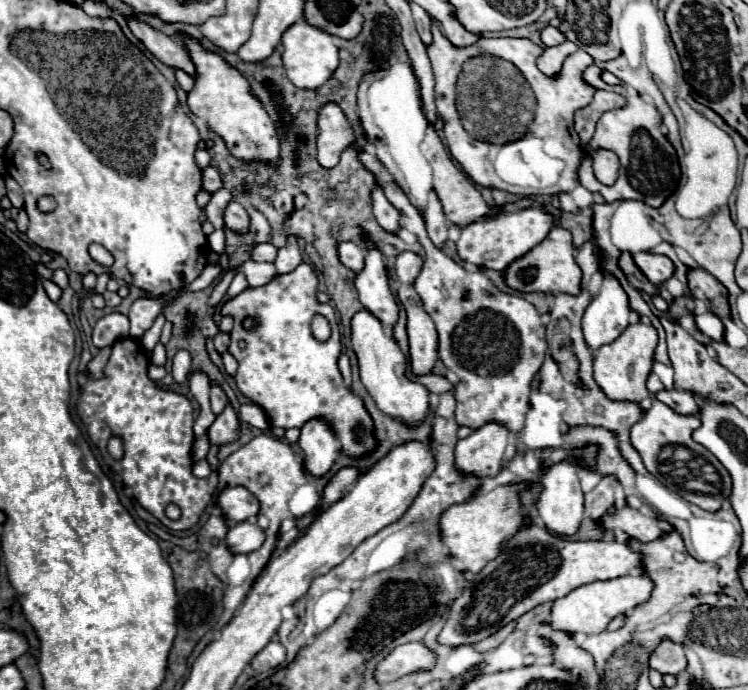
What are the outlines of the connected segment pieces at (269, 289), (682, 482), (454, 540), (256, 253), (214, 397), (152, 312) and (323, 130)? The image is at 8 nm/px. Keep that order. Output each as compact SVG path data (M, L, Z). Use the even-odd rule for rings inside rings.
M300 264L296 270L282 274L282 276L276 276L272 282L268 282L264 286L244 290L242 294L238 294L236 298L228 300L222 306L222 314L230 314L234 318L232 342L230 342L228 350L234 354L234 358L240 364L240 368L236 372L236 384L246 398L250 398L254 404L258 404L266 412L270 426L284 428L284 430L302 428L308 420L322 418L328 422L328 426L334 430L336 438L340 440L342 452L350 458L362 458L362 456L366 456L378 448L378 440L374 436L374 420L370 418L362 398L356 396L342 382L342 376L340 376L340 370L336 364L338 356L342 352L336 314L334 314L334 308L330 304L320 304L316 300L316 290L318 290L318 278L316 278L314 270L308 264ZM316 312L324 314L330 322L332 336L326 342L318 342L312 336L310 322L312 322ZM246 318L254 320L252 328L244 328ZM240 340L246 340L246 348L238 348Z
M652 400L650 410L646 410L646 416L632 426L630 430L630 442L640 454L646 470L656 476L666 488L680 494L684 500L716 512L722 502L730 496L732 480L728 470L700 444L692 440L692 432L700 426L700 420L696 416L684 416L674 412L670 406Z
M504 484L496 486L488 494L476 494L474 498L450 506L440 516L440 538L448 548L450 556L462 562L462 569L468 572L480 572L490 560L496 558L504 540L512 538L520 526L528 510L520 504L518 492L522 484Z
M256 244L252 248L252 260L254 262L274 262L276 260L276 248L272 244Z
M212 384L212 394L210 394L210 404L212 404L212 412L214 414L220 414L226 406L228 398L224 394L224 390L218 386L218 384Z
M166 296L160 298L138 298L132 308L130 308L130 336L142 336L156 320L156 316L162 312L162 308L168 304L170 300Z
M326 104L318 114L318 128L318 162L324 168L334 168L340 152L354 144L352 126L338 104Z

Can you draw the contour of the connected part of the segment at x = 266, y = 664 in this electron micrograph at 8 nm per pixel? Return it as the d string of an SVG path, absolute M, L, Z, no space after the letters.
M270 642L264 650L260 650L254 658L252 658L252 668L256 672L266 672L266 670L272 670L276 666L280 666L286 658L286 650L280 642Z

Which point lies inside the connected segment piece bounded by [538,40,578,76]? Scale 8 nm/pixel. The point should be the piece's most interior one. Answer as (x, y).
(550, 61)

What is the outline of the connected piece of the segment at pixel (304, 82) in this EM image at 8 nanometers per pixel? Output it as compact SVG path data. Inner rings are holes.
M304 20L296 22L294 26L290 26L284 32L282 46L284 46L284 54L282 54L284 68L286 68L286 74L288 74L290 82L296 88L314 90L314 88L322 86L332 76L332 72L338 68L340 60L338 60L338 48L334 44L334 38L330 34L326 34L326 32L310 26Z

